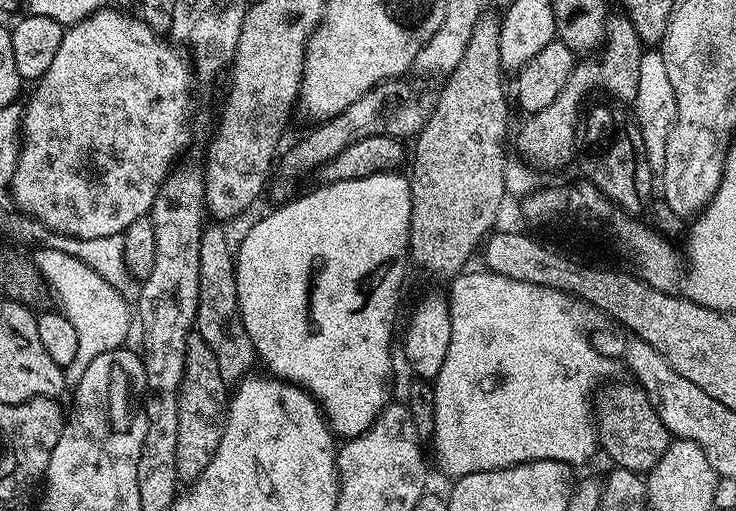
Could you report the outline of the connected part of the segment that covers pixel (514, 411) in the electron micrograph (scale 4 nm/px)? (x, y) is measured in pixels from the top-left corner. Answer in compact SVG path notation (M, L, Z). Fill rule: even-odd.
M461 274L451 281L452 289L446 292L450 310L450 350L446 350L446 362L434 381L436 401L434 402L434 432L430 441L436 447L436 460L440 468L451 478L459 478L475 472L489 472L499 468L509 468L515 464L525 464L535 460L557 460L563 464L579 466L598 452L598 437L594 419L594 393L609 379L613 361L603 356L590 339L590 332L580 321L581 305L571 295L557 292L555 288L543 288L530 282L508 280L504 276L483 274L468 276Z

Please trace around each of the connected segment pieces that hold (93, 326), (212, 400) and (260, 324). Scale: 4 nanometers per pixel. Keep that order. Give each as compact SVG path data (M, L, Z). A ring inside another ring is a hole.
M37 249L33 263L45 279L45 283L52 288L58 298L59 309L74 325L78 335L77 357L65 369L65 377L72 382L80 380L88 366L99 355L117 351L125 340L130 326L134 324L132 306L127 303L121 293L112 284L108 284L100 274L94 272L88 264L70 254L58 250Z
M189 336L188 364L184 368L178 406L176 475L181 481L191 482L198 479L202 470L210 466L224 433L229 399L230 385L222 378L222 370L218 370L218 358L214 358L214 350L210 350L210 346L206 346L206 342L200 336Z
M399 171L379 172L366 178L354 178L354 182L334 182L320 184L313 192L284 204L264 216L244 236L240 248L235 249L236 293L240 317L254 342L257 357L265 364L267 371L275 379L287 380L296 384L316 399L328 427L340 438L360 436L380 417L380 411L390 403L388 383L392 380L392 331L396 328L396 311L400 308L400 287L404 284L404 267L410 264L410 214L412 213L412 191L408 185L407 175L399 176Z

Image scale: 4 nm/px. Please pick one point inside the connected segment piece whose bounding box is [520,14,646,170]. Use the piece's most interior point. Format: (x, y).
(548, 139)

